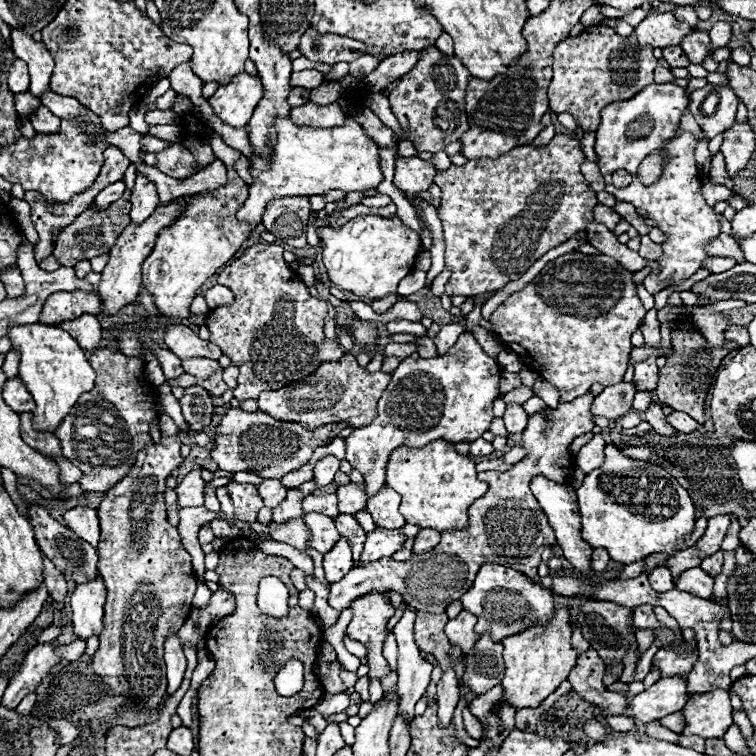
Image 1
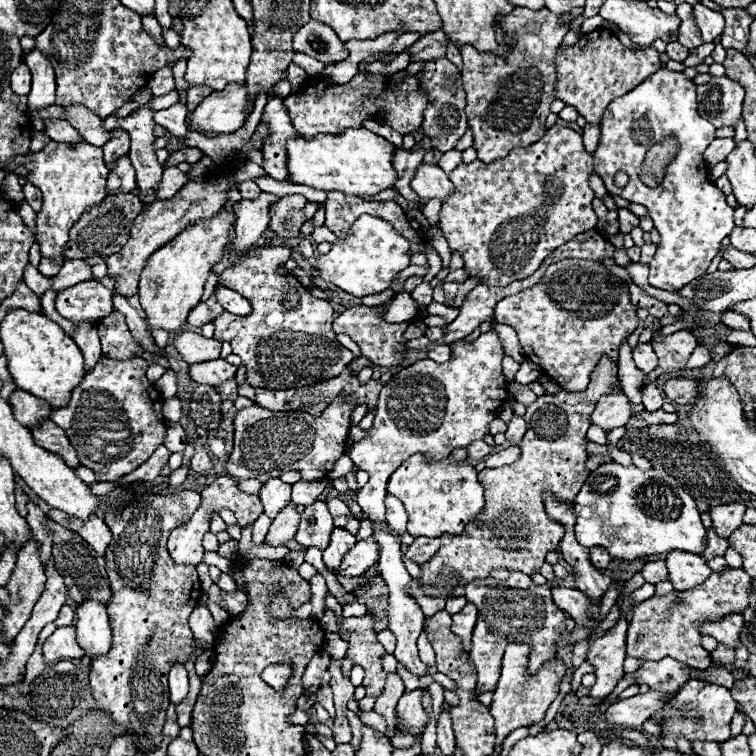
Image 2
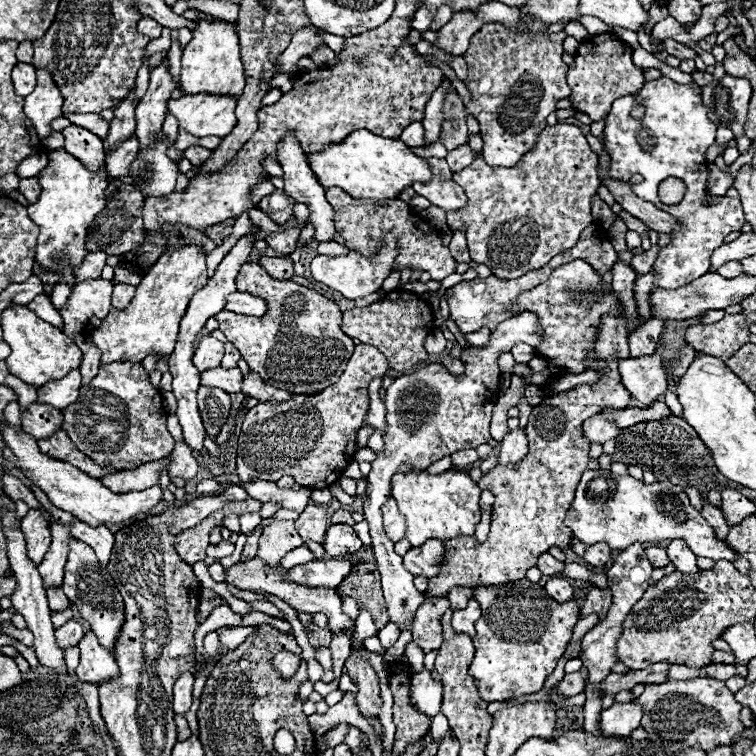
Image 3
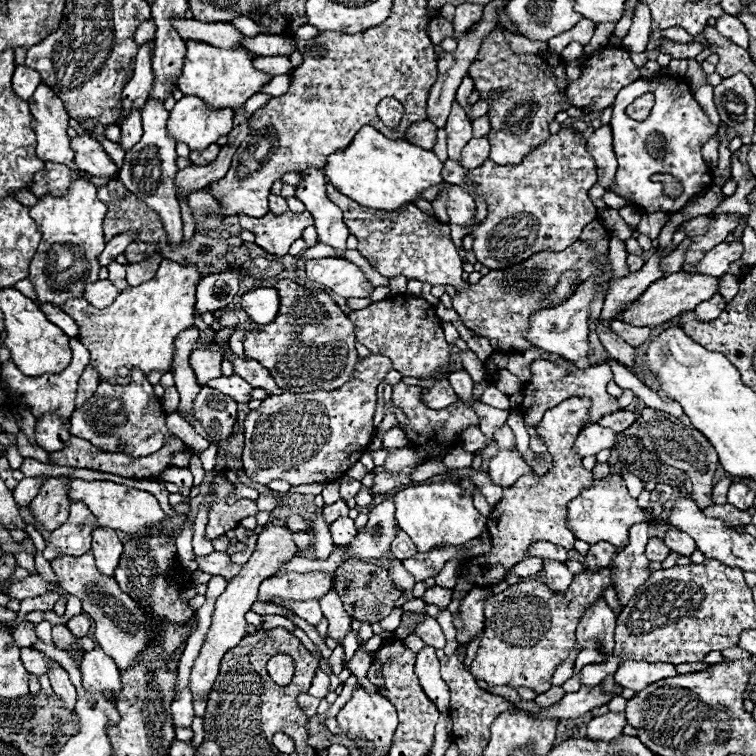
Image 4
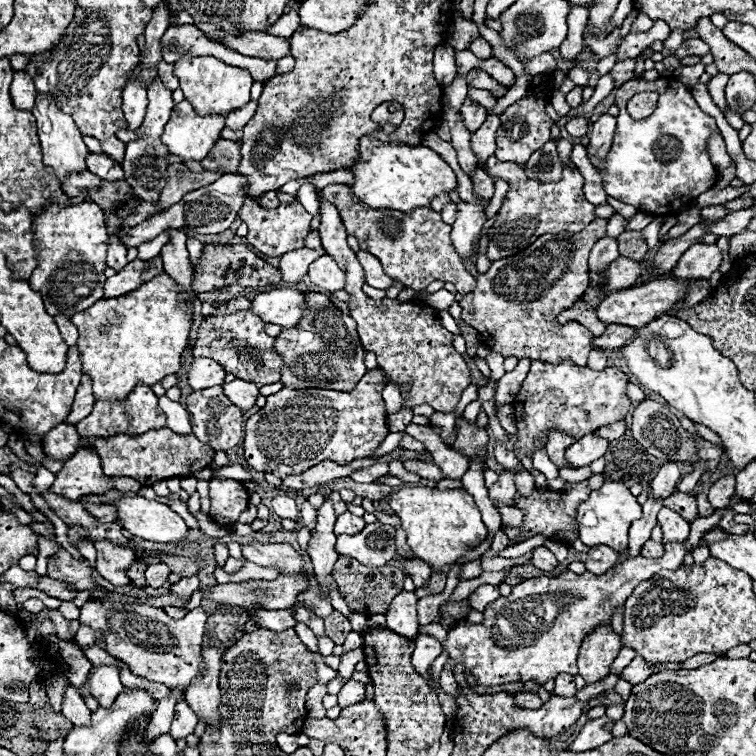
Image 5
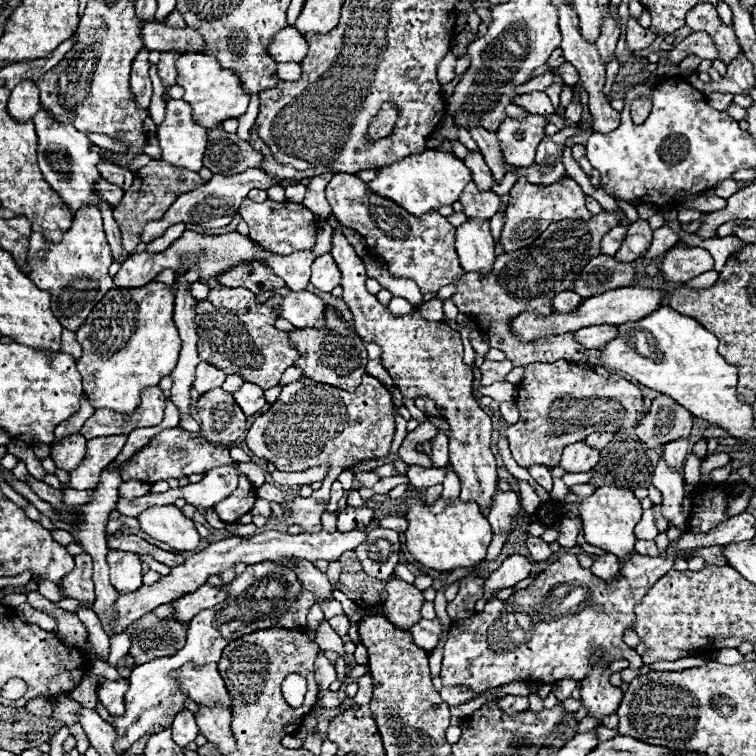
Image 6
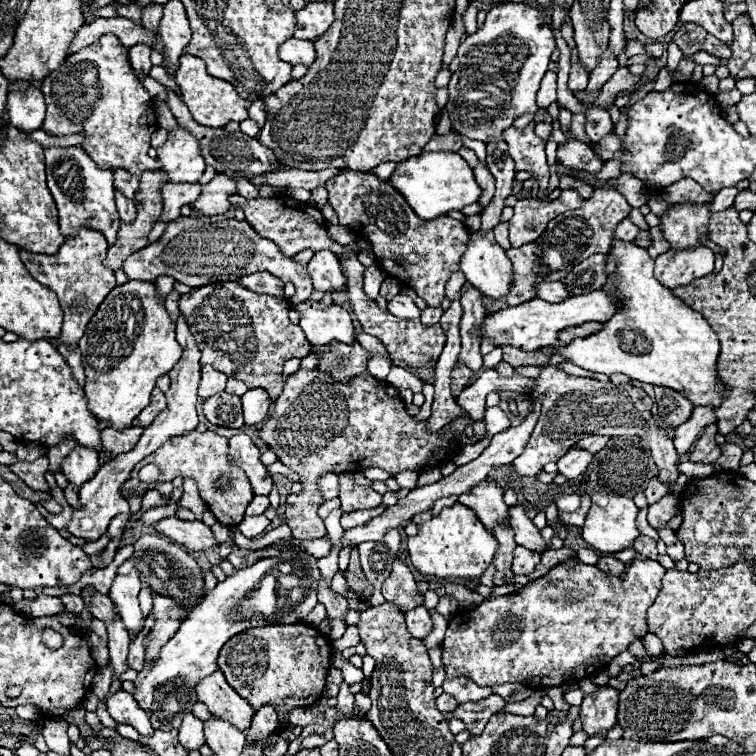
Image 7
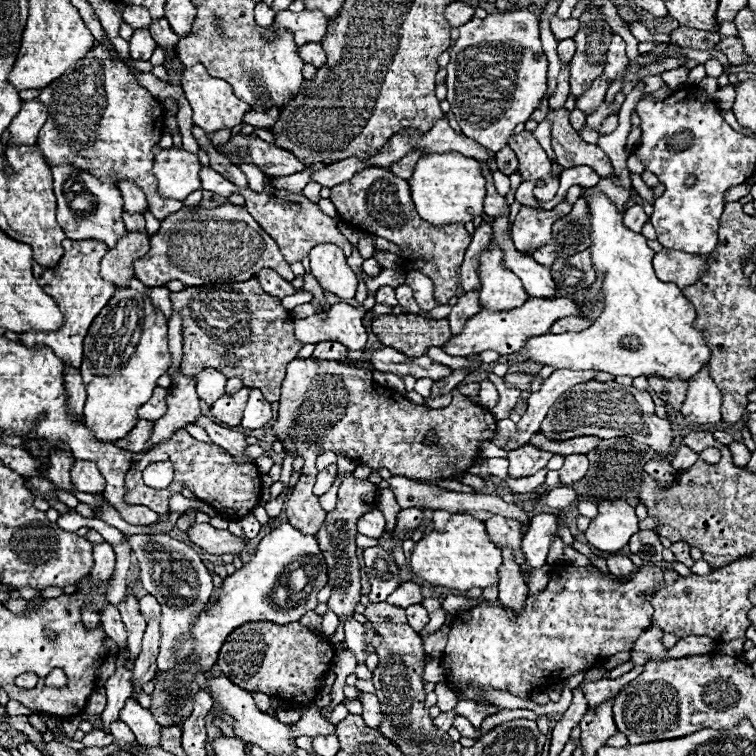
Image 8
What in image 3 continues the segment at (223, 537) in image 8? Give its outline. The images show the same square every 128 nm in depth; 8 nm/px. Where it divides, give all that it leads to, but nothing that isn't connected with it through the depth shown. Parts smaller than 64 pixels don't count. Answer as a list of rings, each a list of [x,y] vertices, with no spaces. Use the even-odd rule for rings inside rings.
[[[4,422],[2,436],[4,436],[4,442],[10,446],[10,450],[14,452],[14,456],[18,458],[16,466],[24,472],[24,476],[30,478],[38,488],[42,488],[56,508],[74,514],[80,522],[86,522],[90,526],[98,526],[98,524],[124,524],[128,520],[136,518],[140,512],[152,510],[160,502],[160,498],[162,498],[162,488],[158,484],[152,486],[152,488],[140,490],[140,492],[114,494],[98,478],[92,478],[92,476],[84,474],[82,470],[78,470],[76,466],[70,466],[66,462],[60,462],[60,460],[54,460],[54,458],[42,454],[38,450],[38,444],[36,444],[36,440],[32,436],[28,436],[26,432],[16,432],[6,422]]]

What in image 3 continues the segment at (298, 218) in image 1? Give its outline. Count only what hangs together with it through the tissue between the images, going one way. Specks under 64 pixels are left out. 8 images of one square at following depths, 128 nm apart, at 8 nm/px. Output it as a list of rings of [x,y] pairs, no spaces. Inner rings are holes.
[[[276,190],[270,196],[264,196],[258,204],[260,210],[264,210],[276,224],[284,224],[290,216],[292,216],[292,208],[294,208],[296,200],[292,200],[290,196],[286,196],[284,192]]]

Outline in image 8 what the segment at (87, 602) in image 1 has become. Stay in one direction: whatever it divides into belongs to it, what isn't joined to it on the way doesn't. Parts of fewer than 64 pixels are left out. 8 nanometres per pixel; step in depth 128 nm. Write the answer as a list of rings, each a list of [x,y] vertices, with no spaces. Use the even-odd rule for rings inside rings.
[[[128,700],[120,710],[120,720],[130,726],[142,746],[160,746],[160,730],[162,726],[152,718],[148,710],[144,710],[136,700]]]

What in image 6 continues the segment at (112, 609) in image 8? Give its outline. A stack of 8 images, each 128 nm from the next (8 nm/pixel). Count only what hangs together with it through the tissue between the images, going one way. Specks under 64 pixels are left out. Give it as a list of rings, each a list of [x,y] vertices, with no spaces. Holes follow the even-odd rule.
[[[78,554],[76,568],[70,576],[62,580],[62,588],[68,598],[76,598],[84,604],[94,602],[94,584],[92,584],[92,558],[88,554]]]

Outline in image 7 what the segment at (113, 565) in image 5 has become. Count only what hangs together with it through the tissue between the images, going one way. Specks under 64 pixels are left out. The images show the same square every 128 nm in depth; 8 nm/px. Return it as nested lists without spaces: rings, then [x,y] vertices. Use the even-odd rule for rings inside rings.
[[[126,560],[114,578],[114,584],[108,592],[112,602],[116,604],[122,622],[128,628],[130,636],[136,636],[144,630],[146,616],[142,616],[140,604],[138,604],[138,592],[140,592],[140,572],[136,570],[134,562]]]

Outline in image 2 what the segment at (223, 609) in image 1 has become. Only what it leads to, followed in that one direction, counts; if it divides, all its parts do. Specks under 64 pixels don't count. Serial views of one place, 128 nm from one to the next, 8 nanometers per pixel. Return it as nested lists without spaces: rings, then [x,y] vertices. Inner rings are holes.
[[[222,592],[222,596],[224,596],[224,602],[226,602],[226,608],[228,608],[232,614],[240,614],[240,612],[244,612],[246,606],[248,606],[246,592],[234,592],[234,594]]]

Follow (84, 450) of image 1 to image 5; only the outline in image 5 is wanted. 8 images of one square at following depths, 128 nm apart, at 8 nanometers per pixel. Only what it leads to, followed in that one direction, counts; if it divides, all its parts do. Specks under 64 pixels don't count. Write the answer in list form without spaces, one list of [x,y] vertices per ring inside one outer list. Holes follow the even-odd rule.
[[[138,384],[138,388],[134,388],[134,392],[130,392],[130,396],[126,400],[106,400],[106,402],[98,400],[94,404],[92,414],[76,424],[78,434],[82,438],[90,438],[90,436],[110,438],[116,434],[138,436],[138,434],[144,434],[148,430],[158,430],[164,426],[166,426],[166,416],[162,412],[162,408],[158,406],[158,396],[146,384]]]

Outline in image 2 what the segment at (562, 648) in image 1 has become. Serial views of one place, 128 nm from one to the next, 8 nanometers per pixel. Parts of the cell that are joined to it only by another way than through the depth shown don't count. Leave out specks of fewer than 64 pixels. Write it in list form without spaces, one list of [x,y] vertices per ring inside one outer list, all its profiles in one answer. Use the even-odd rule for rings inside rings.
[[[510,644],[504,652],[502,660],[502,674],[498,680],[498,686],[494,690],[494,700],[490,704],[490,714],[494,716],[494,728],[496,728],[496,752],[502,752],[502,742],[504,738],[514,732],[516,728],[530,726],[530,724],[540,724],[544,720],[546,710],[550,708],[552,700],[560,692],[560,682],[566,674],[566,664],[556,658],[544,664],[536,676],[526,674],[526,664],[528,664],[528,654],[530,648],[526,644]]]

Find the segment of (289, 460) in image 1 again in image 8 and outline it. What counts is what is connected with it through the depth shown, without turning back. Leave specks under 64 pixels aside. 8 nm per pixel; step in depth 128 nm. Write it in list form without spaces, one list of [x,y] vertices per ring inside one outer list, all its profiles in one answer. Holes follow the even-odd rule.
[[[294,358],[288,364],[278,404],[278,420],[274,424],[276,438],[284,444],[286,452],[290,450],[294,454],[294,458],[306,458],[302,474],[286,502],[288,522],[304,534],[316,534],[326,518],[326,512],[318,504],[318,496],[312,492],[312,478],[318,474],[318,454],[326,450],[344,452],[348,458],[364,466],[376,470],[384,466],[394,476],[438,482],[464,476],[466,470],[476,464],[482,442],[494,438],[498,424],[488,408],[470,402],[470,398],[460,394],[458,388],[452,390],[450,406],[428,408],[424,404],[412,404],[406,396],[394,392],[392,388],[378,386],[370,372],[346,366],[338,360],[318,358]],[[426,430],[436,430],[440,444],[446,448],[426,448],[422,444]]]

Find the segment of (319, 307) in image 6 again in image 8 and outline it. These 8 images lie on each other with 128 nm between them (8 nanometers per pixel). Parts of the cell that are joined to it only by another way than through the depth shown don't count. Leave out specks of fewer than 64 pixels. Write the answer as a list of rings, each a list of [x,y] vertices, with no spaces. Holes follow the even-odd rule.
[[[376,292],[368,294],[359,308],[338,302],[330,308],[330,314],[318,312],[308,318],[294,320],[294,334],[302,344],[318,344],[324,340],[342,342],[348,350],[366,348],[368,334],[362,326],[362,318],[376,304]]]

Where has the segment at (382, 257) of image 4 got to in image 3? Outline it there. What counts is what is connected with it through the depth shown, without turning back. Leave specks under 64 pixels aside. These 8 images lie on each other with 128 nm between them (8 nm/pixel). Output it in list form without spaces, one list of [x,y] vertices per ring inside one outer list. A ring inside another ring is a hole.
[[[336,186],[326,190],[326,198],[336,212],[336,228],[342,234],[342,238],[346,240],[346,246],[350,250],[358,252],[360,256],[374,258],[378,254],[378,250],[382,248],[384,236],[392,234],[398,244],[398,256],[394,260],[392,270],[402,272],[404,268],[410,268],[410,270],[418,268],[420,272],[430,272],[432,280],[436,280],[436,282],[442,282],[446,276],[456,272],[458,264],[450,256],[448,246],[442,244],[442,236],[428,222],[424,222],[420,218],[420,214],[410,210],[410,206],[406,202],[386,200],[382,206],[382,204],[370,202],[370,200],[354,200],[352,196],[348,196],[346,192],[342,192]]]

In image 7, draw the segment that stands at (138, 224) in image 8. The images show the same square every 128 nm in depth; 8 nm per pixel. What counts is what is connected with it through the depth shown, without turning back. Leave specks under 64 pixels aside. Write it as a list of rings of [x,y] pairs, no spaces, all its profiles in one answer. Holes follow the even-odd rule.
[[[116,192],[116,206],[118,206],[118,214],[120,214],[120,220],[124,224],[130,224],[134,218],[136,218],[136,204],[126,200],[120,192]]]

